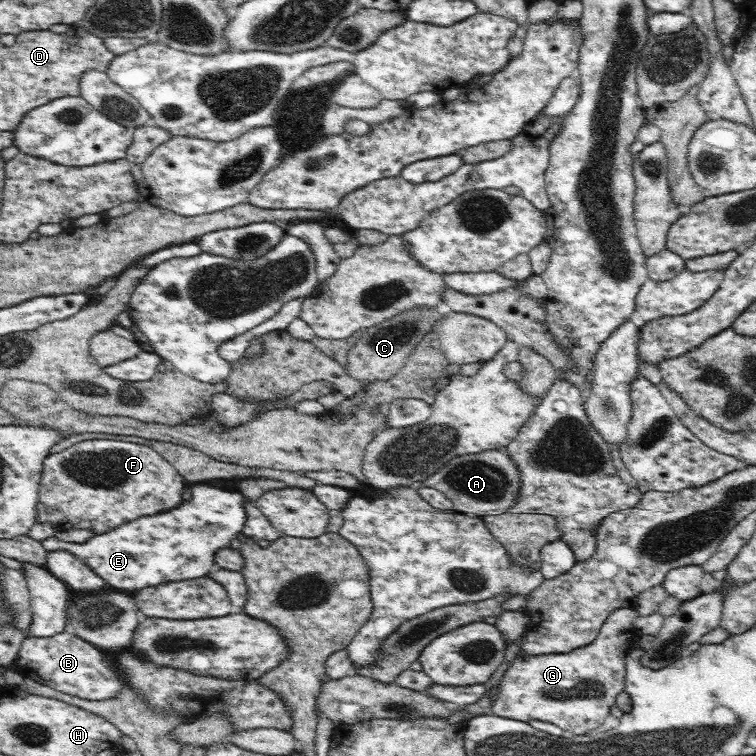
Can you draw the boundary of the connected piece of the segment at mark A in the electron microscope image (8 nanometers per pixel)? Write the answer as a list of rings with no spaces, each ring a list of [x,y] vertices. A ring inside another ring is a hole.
[[[504,449],[456,456],[437,470],[436,474],[426,478],[423,486],[440,490],[452,502],[453,511],[482,518],[509,512],[517,506],[516,494],[521,494],[516,461],[512,462]]]

